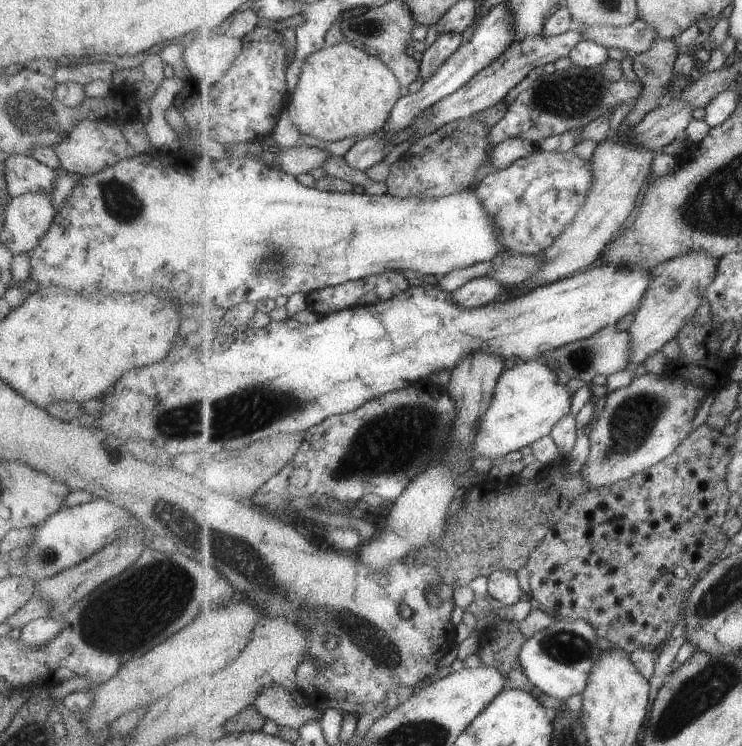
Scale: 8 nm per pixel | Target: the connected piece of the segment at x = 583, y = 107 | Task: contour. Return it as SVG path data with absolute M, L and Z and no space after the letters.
M571 64L566 71L544 73L533 88L518 94L508 106L504 117L493 126L490 141L497 146L518 137L536 145L539 140L550 136L565 134L569 130L579 131L596 118L612 115L620 104L635 102L643 88L639 80L627 82L622 78L618 82L609 82L600 68L585 69Z

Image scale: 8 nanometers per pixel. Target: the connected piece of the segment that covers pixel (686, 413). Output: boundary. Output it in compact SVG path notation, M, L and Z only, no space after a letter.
M667 372L662 375L647 373L633 379L627 387L608 394L604 409L590 426L590 431L585 432L589 440L589 454L578 472L580 478L590 487L589 490L597 489L628 480L662 462L676 452L679 444L693 432L693 420L707 394L708 391L695 382L689 383Z

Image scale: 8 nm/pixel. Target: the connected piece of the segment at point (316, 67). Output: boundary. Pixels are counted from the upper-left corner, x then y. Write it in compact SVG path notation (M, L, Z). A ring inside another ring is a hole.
M343 42L337 46L325 46L304 61L299 83L296 90L289 94L286 108L301 133L333 143L351 136L367 137L375 130L385 128L401 97L401 84L388 63L380 57L371 56L366 50Z

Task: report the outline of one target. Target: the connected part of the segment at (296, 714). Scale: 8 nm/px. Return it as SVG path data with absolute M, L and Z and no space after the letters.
M280 685L266 687L255 700L256 710L267 720L274 721L280 728L301 729L309 720L318 720L323 710L313 707L298 706L294 693Z

